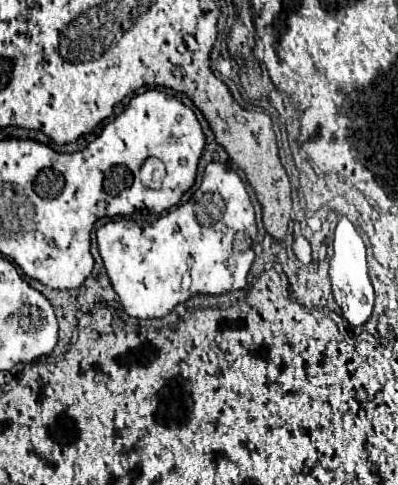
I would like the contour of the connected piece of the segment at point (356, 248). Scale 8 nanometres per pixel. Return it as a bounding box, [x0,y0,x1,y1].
[329,217,373,325]

